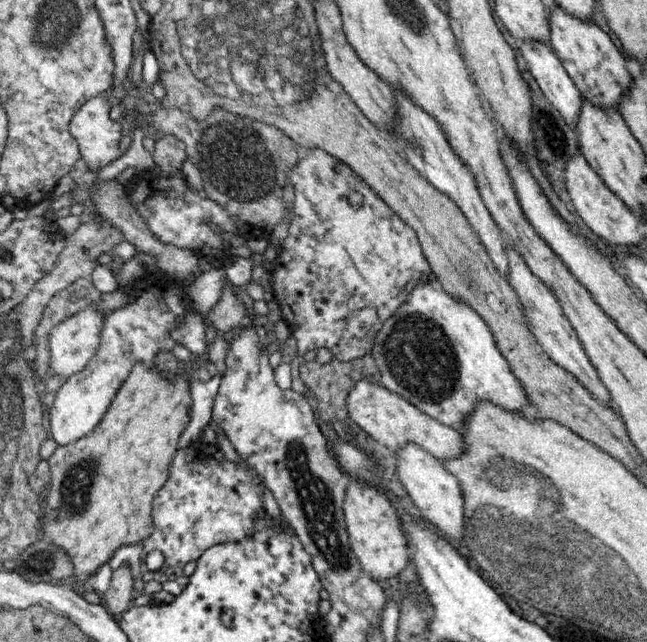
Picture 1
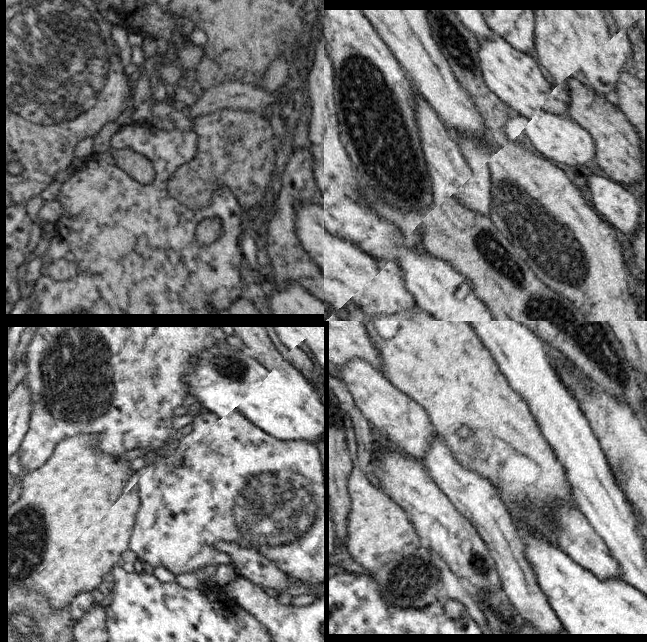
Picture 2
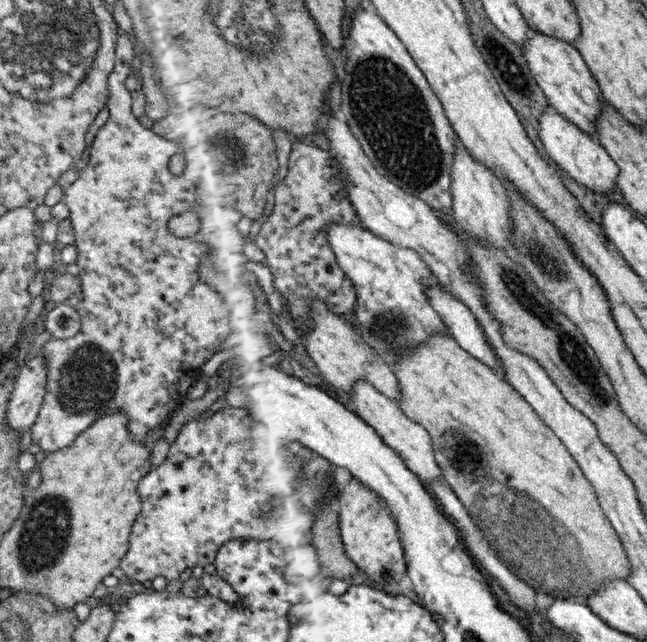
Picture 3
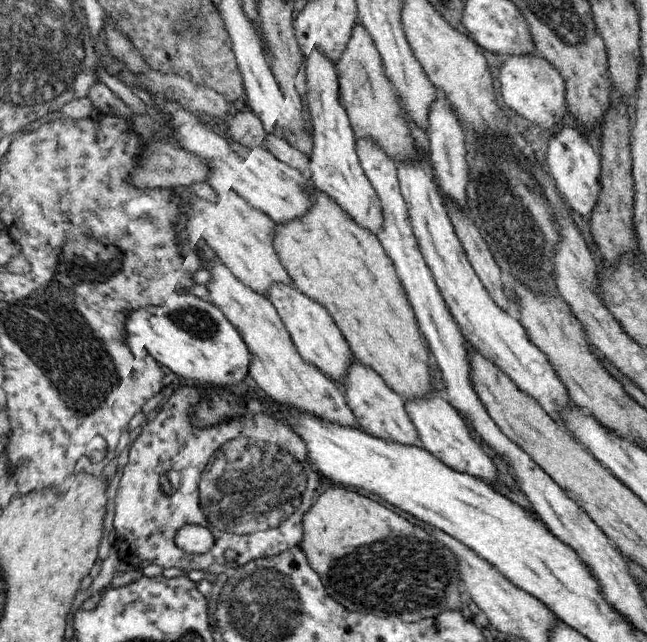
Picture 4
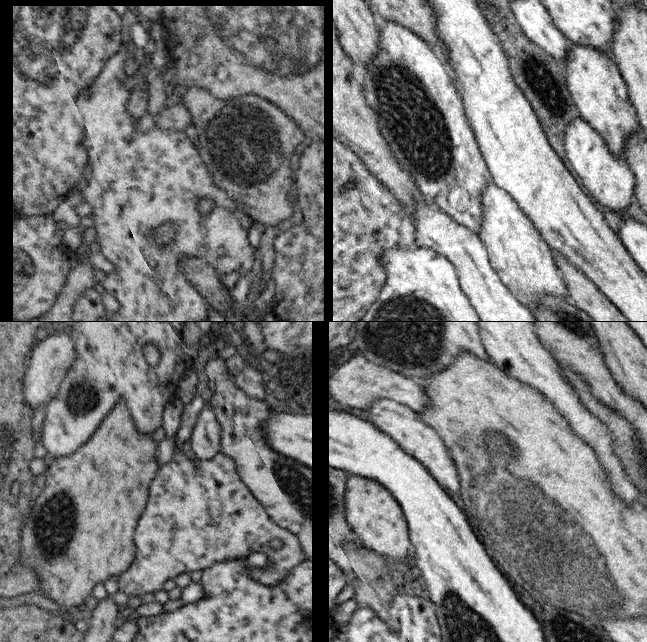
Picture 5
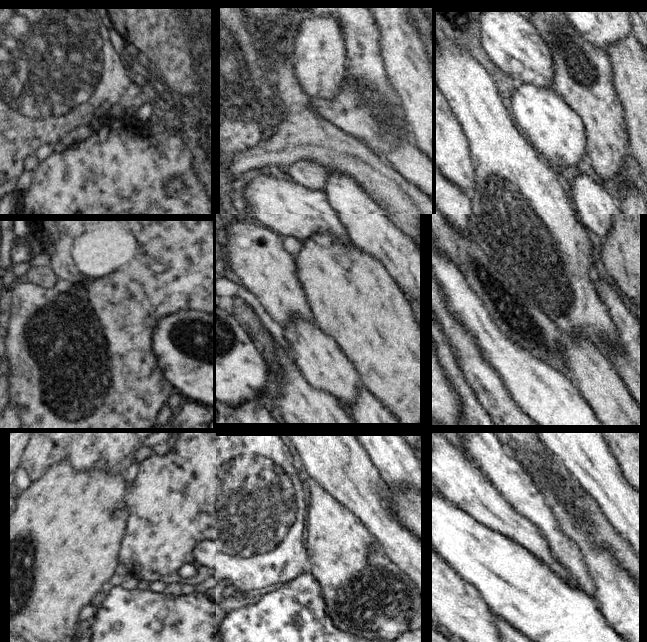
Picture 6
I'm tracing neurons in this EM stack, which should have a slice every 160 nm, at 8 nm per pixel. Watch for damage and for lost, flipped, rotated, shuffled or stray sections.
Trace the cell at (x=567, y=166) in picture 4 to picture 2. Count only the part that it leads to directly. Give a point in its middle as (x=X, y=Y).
(x=612, y=201)

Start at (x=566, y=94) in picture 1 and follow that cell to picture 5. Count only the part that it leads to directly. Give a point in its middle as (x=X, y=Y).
(x=530, y=15)

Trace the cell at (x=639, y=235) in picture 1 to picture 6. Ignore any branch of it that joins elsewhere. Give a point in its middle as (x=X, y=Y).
(x=557, y=132)

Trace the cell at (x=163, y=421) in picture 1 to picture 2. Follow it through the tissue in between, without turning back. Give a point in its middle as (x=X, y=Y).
(x=48, y=548)

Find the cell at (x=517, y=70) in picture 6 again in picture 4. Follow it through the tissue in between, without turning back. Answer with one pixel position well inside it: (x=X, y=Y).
(x=495, y=25)

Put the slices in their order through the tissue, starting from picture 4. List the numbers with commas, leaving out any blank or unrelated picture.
4, 6, 2, 3, 5, 1

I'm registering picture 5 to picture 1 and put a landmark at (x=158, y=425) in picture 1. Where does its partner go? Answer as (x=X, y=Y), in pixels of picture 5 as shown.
(x=150, y=448)

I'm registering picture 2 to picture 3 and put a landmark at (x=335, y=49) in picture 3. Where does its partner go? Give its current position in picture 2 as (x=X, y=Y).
(x=331, y=56)

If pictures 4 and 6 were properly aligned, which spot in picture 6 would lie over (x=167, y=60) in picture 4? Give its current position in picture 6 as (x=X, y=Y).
(x=164, y=68)

